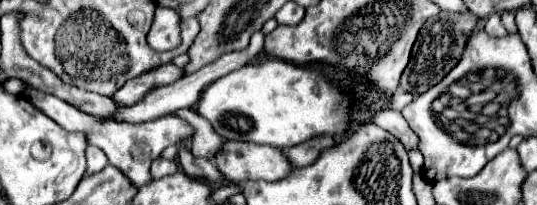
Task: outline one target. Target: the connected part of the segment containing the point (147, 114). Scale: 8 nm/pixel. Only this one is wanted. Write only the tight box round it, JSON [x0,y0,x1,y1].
[114,31,264,123]

